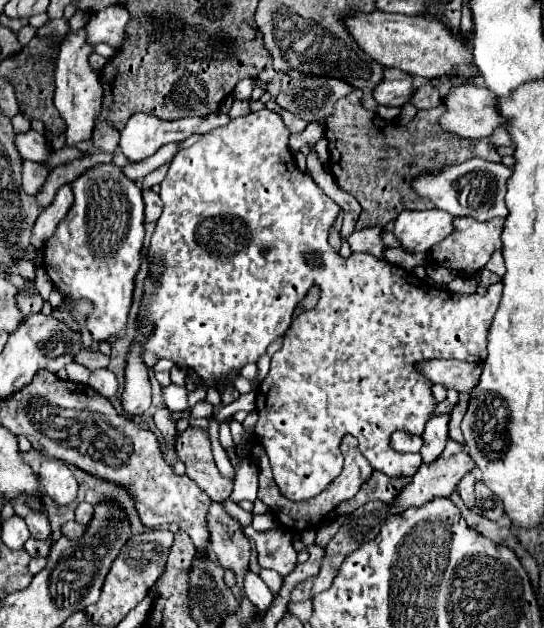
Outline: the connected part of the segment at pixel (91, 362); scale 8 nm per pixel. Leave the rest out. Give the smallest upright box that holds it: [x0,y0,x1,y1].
[75,350,109,370]

